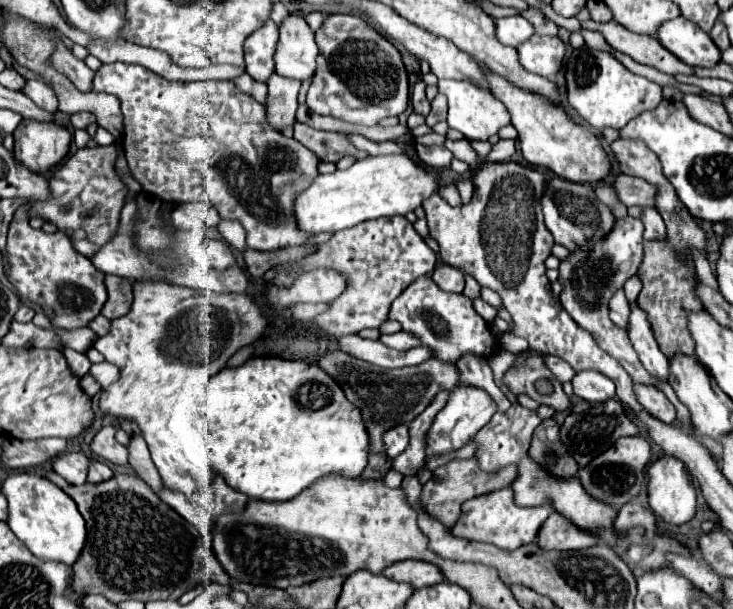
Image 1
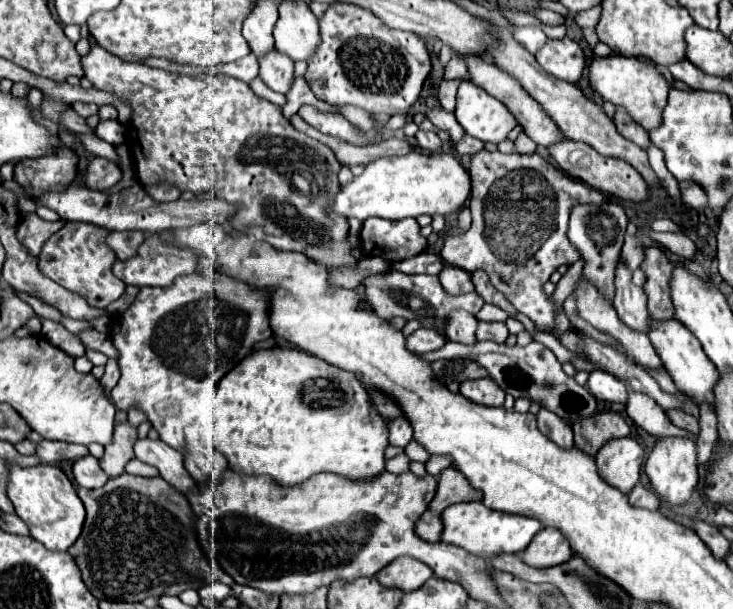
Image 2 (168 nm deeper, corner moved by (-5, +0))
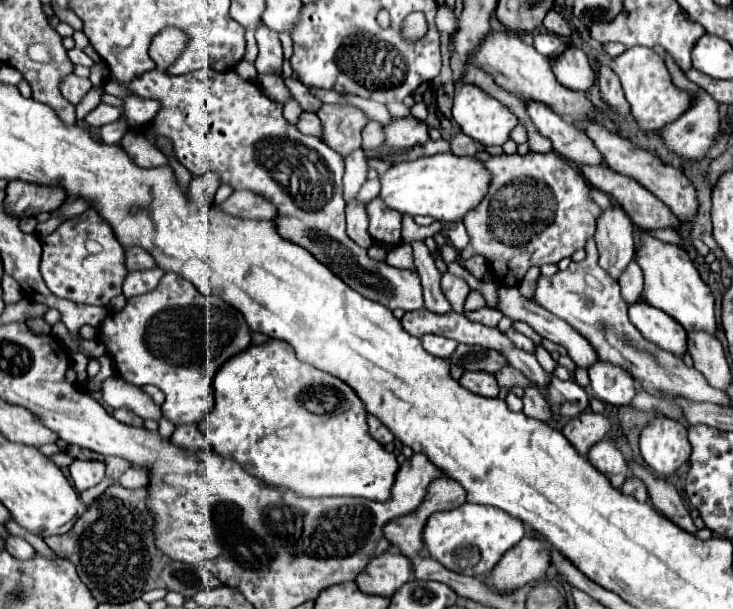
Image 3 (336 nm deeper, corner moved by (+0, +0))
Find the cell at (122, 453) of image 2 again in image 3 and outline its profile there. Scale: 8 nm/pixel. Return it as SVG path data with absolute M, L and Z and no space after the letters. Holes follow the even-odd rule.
M120 408L120 410L114 410L114 414L112 414L116 420L120 420L120 422L124 422L124 424L130 424L130 426L136 426L136 428L142 428L144 426L144 420L140 418L140 416L136 416L134 412L130 412L130 410L126 410L126 408Z

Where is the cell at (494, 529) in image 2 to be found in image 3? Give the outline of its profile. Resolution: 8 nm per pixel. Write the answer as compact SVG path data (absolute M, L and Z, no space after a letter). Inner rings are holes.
M466 502L448 512L432 514L424 530L424 546L430 552L430 556L448 570L466 576L478 576L478 574L488 576L496 566L496 562L502 558L502 554L514 548L522 538L524 538L522 520L508 516L498 508L480 506L472 502Z

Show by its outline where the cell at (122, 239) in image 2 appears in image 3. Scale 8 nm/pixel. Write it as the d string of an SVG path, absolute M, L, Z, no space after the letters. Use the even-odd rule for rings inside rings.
M128 246L124 250L124 256L126 256L126 268L130 272L132 270L146 270L146 268L154 266L154 258L140 246Z

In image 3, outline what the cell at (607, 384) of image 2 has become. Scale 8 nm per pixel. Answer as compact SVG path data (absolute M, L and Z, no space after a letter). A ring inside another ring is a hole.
M598 362L598 366L588 370L590 386L598 400L614 406L624 406L634 396L634 380L626 370L610 362Z

